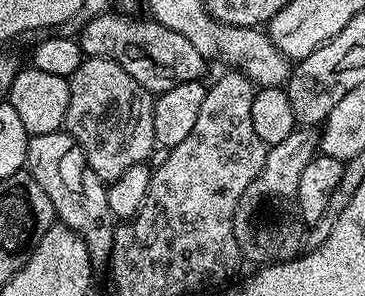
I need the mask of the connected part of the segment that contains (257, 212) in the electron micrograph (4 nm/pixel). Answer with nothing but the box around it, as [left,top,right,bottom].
[234,130,318,266]

